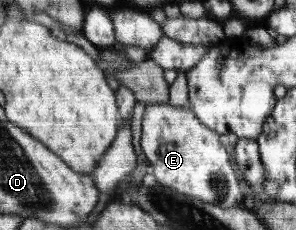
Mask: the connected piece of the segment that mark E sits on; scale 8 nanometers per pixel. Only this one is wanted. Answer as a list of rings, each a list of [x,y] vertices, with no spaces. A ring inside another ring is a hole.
[[[169,103],[147,105],[142,117],[139,145],[153,166],[153,175],[165,187],[170,187],[183,195],[197,198],[203,203],[211,203],[211,205],[227,209],[244,201],[241,189],[237,185],[237,179],[235,179],[235,173],[233,173],[233,169],[229,165],[229,153],[219,143],[219,133],[214,128],[209,128],[206,124],[203,124],[191,109],[171,106]]]

